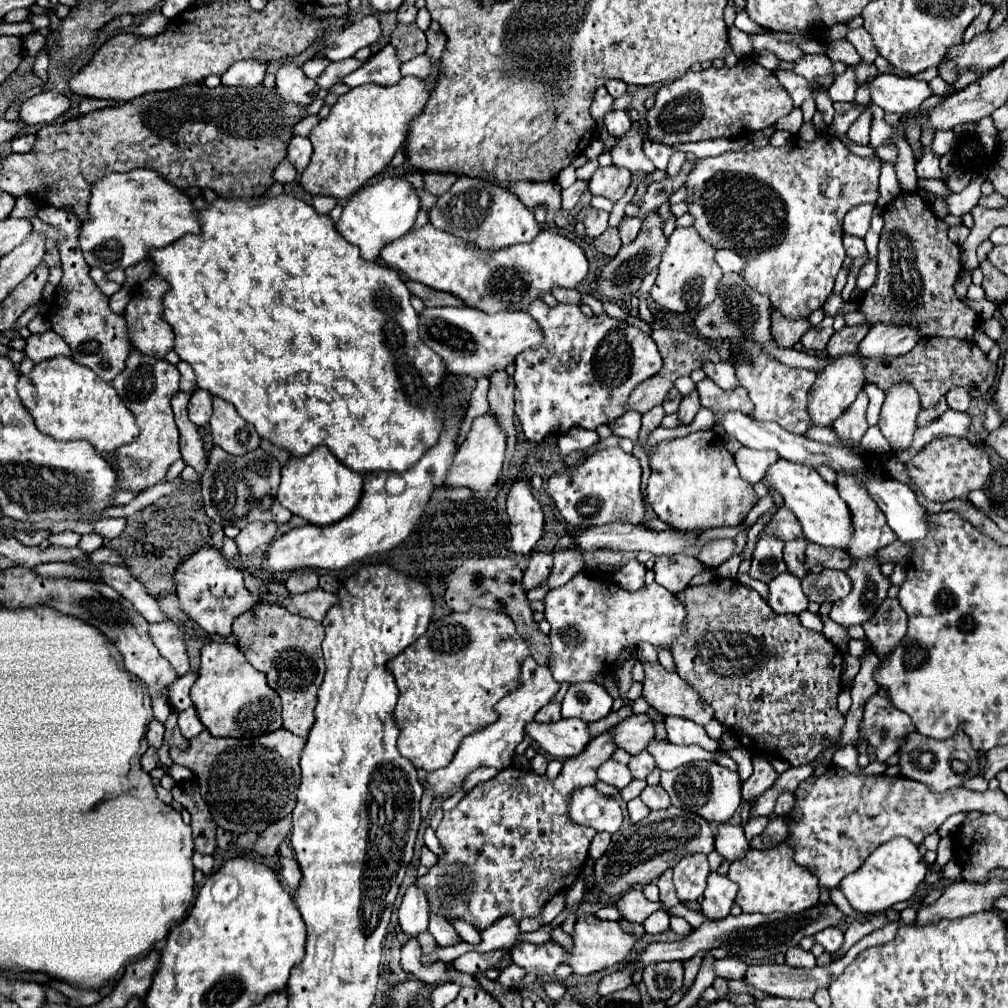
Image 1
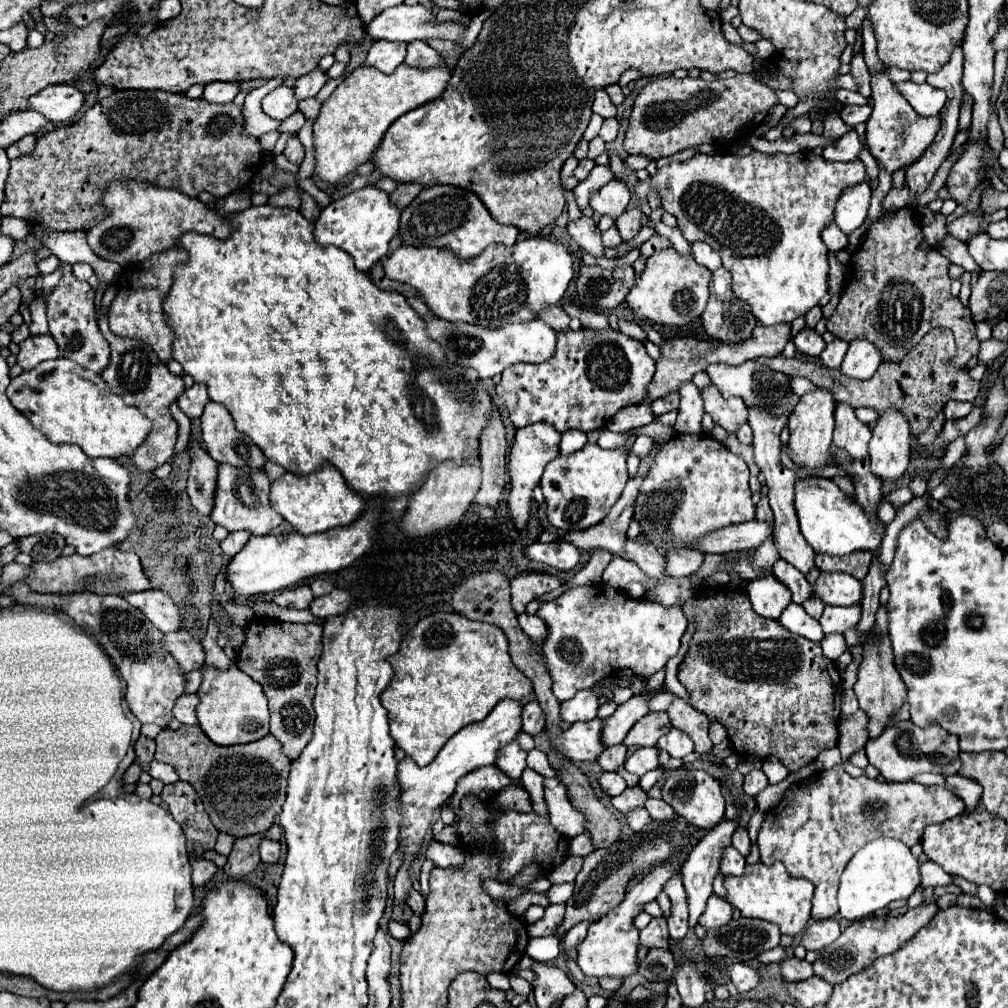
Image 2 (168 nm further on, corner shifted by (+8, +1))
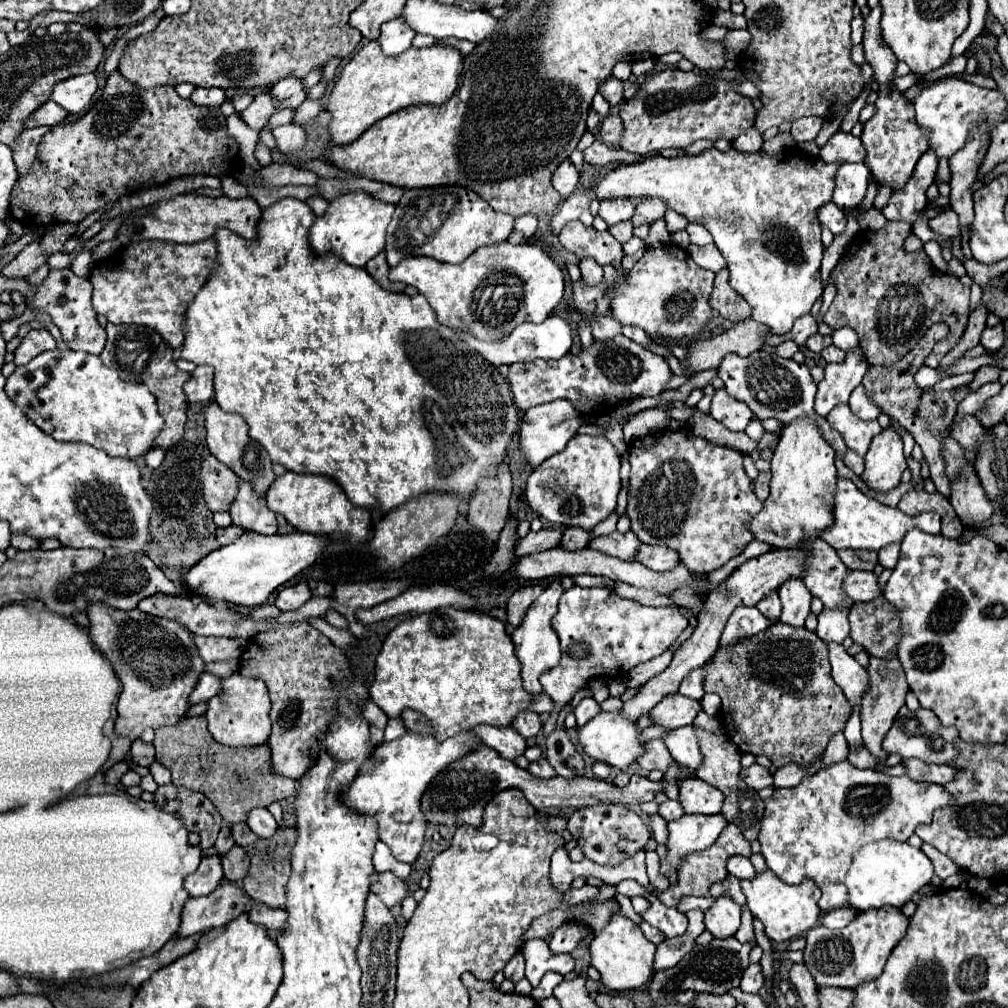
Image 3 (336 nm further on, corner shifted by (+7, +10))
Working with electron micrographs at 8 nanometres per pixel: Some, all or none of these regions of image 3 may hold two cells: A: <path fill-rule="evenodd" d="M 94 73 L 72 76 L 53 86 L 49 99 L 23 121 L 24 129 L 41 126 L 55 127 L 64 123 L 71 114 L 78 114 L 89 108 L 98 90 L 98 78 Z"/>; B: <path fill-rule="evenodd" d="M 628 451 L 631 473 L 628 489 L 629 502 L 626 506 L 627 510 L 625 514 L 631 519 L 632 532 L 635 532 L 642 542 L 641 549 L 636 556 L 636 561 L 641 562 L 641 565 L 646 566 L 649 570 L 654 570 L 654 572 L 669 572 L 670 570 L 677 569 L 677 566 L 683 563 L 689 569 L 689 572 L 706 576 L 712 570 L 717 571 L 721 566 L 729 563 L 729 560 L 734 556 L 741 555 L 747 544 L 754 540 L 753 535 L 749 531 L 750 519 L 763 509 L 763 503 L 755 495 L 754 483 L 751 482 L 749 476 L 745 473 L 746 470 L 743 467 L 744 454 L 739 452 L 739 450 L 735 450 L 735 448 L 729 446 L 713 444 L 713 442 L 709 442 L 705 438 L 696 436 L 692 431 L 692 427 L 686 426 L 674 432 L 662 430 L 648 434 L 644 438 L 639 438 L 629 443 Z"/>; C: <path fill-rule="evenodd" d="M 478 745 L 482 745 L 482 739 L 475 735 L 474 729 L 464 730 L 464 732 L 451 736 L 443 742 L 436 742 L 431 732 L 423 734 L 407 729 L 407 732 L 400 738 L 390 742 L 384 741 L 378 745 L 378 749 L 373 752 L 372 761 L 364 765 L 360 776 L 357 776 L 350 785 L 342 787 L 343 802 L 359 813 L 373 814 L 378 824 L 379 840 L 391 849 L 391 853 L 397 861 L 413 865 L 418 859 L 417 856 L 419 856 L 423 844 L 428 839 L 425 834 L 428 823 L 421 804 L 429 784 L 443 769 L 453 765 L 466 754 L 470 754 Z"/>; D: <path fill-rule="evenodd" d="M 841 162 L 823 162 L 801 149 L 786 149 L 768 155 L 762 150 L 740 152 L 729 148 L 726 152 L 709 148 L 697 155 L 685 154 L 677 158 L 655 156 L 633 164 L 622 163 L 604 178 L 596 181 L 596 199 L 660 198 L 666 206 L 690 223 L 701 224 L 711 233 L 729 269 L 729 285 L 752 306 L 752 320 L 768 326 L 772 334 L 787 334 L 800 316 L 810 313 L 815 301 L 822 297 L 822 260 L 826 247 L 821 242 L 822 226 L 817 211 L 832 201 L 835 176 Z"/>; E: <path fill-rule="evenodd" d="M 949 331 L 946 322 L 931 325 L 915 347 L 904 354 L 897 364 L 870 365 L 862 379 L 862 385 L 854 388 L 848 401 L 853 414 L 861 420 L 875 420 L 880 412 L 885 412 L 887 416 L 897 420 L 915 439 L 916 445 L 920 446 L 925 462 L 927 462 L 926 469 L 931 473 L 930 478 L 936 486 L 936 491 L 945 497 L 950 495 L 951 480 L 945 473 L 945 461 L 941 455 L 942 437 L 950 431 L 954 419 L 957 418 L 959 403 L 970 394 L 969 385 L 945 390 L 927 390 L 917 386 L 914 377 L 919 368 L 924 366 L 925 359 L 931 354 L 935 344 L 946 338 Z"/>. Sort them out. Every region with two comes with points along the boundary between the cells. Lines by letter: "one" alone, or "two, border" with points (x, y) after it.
A: two, border (49, 99), (52, 99), (68, 114)
B: two, border (642, 544), (667, 545), (677, 552), (682, 562)
C: one
D: one
E: two, border (862, 384), (865, 394), (880, 411)

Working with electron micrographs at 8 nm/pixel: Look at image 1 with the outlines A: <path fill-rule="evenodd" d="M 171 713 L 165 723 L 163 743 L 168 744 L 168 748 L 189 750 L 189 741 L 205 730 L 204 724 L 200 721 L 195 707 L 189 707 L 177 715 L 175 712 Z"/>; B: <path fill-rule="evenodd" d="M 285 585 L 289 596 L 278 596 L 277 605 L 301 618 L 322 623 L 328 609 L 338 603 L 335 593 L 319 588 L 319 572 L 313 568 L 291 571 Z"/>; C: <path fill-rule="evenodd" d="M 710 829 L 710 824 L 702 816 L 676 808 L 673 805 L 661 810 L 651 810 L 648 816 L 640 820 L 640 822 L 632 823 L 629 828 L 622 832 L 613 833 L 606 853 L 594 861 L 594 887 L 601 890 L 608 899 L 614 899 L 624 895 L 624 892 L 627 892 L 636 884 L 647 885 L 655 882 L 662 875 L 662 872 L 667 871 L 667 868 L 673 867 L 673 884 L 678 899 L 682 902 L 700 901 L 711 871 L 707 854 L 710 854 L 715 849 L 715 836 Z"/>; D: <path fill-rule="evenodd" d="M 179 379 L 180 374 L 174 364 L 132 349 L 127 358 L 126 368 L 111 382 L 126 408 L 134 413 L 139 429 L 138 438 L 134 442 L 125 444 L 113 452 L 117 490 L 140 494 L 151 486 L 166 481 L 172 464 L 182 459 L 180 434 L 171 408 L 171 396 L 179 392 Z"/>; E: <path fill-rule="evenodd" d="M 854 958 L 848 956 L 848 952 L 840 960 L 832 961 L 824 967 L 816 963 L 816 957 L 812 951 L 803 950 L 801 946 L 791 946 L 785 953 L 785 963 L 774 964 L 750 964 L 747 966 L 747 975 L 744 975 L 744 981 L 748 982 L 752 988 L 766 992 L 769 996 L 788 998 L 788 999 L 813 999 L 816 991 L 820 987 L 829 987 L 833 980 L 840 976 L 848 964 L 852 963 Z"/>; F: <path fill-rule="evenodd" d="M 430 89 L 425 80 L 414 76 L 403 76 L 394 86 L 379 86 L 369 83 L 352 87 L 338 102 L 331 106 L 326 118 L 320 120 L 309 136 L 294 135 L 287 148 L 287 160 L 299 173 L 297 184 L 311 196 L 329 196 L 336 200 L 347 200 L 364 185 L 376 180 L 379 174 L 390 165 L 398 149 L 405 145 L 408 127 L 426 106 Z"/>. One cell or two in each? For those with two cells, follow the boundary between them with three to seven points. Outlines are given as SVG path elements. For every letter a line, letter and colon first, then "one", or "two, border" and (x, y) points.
A: two, border (177, 715), (178, 729), (181, 735), (188, 741)
B: two, border (318, 588), (303, 592), (289, 595)
C: two, border (706, 855), (701, 852), (688, 854), (678, 860), (673, 866)
D: one
E: two, border (784, 963), (801, 967), (816, 965)
F: two, border (306, 137), (311, 144), (312, 153), (307, 166), (299, 174)

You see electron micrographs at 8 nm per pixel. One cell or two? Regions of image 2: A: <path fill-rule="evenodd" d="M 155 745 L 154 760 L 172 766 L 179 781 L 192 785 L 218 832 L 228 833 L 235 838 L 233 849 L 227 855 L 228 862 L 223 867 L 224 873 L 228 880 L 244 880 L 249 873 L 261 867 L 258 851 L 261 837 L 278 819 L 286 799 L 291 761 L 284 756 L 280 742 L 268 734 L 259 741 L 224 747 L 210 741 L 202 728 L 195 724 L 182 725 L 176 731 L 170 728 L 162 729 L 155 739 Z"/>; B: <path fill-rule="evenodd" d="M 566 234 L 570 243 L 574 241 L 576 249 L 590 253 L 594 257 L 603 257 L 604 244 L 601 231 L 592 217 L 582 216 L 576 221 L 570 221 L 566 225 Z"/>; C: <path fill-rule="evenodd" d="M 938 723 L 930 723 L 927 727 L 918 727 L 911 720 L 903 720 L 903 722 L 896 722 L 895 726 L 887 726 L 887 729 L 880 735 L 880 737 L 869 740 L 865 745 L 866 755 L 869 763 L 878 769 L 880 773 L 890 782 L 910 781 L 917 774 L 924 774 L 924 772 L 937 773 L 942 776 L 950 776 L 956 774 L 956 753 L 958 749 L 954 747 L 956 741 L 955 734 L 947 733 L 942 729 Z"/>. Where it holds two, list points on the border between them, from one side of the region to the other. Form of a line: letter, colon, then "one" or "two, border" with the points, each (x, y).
A: two, border (262, 834), (255, 833), (235, 838)
B: one
C: one

